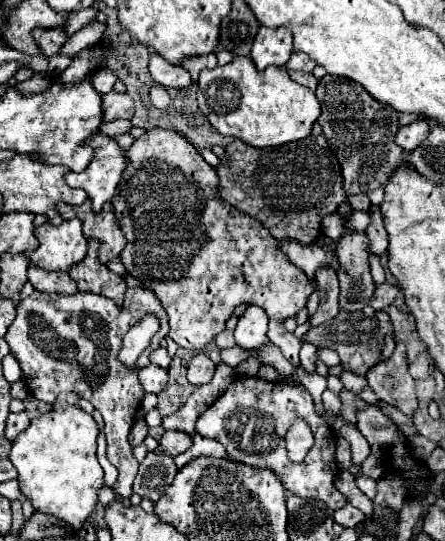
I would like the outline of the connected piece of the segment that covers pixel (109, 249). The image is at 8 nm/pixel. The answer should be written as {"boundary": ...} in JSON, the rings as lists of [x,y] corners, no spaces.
{"boundary":[[[85,201],[83,205],[73,207],[71,215],[83,221],[85,237],[97,237],[101,241],[99,249],[101,263],[109,263],[111,259],[119,257],[119,253],[125,249],[125,235],[113,213],[111,203],[105,203],[99,213],[93,213],[91,203]]]}

